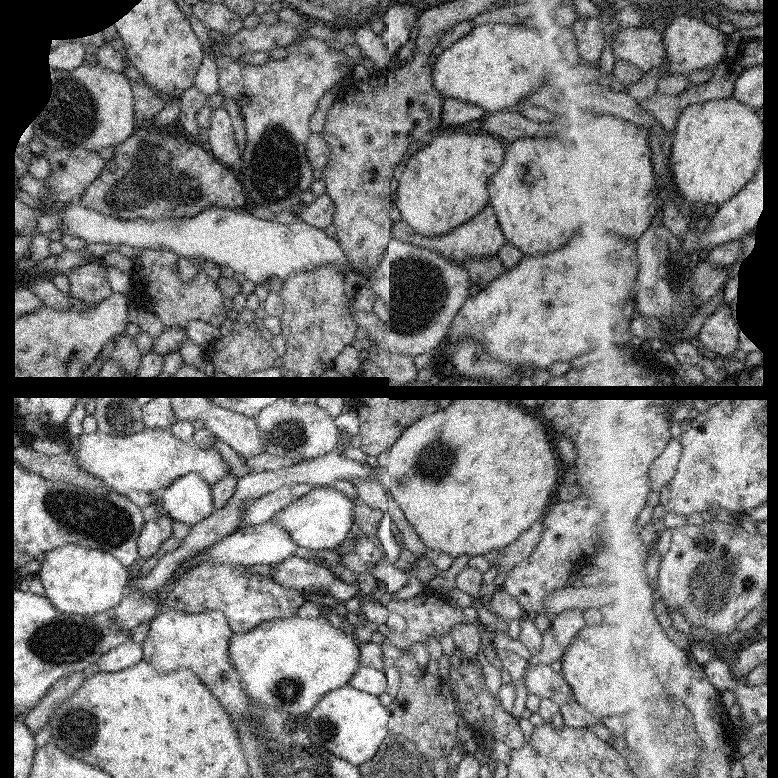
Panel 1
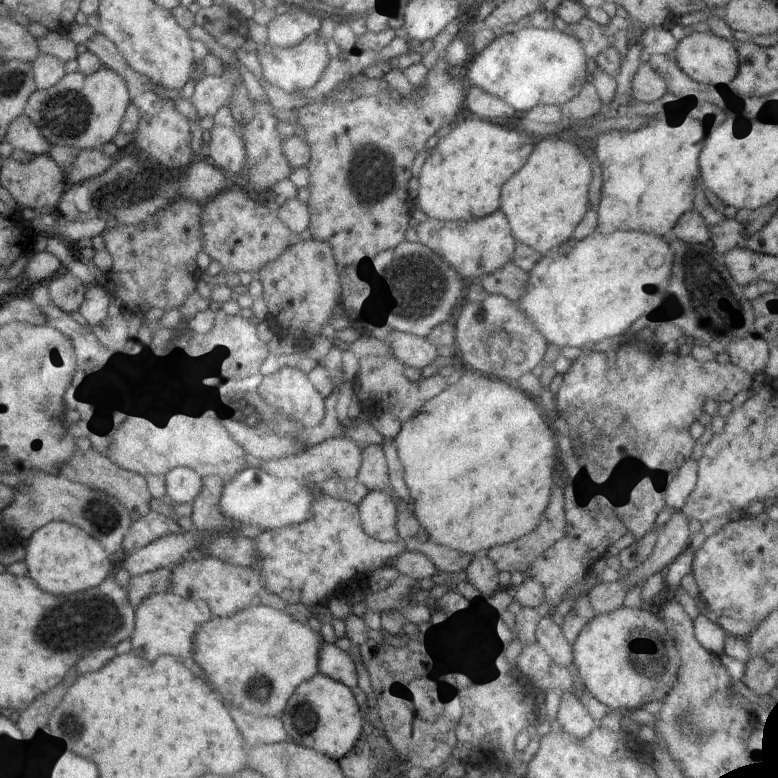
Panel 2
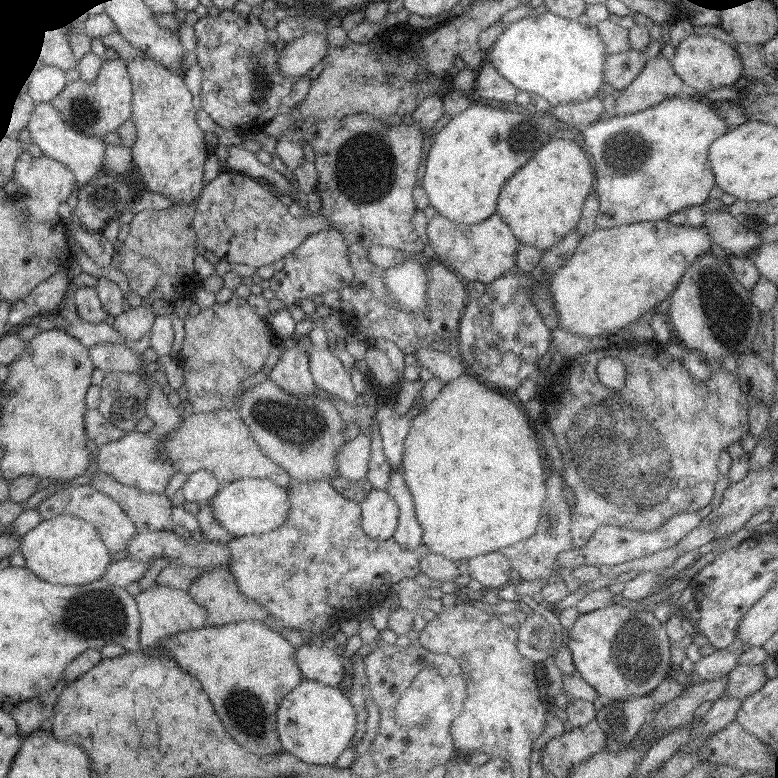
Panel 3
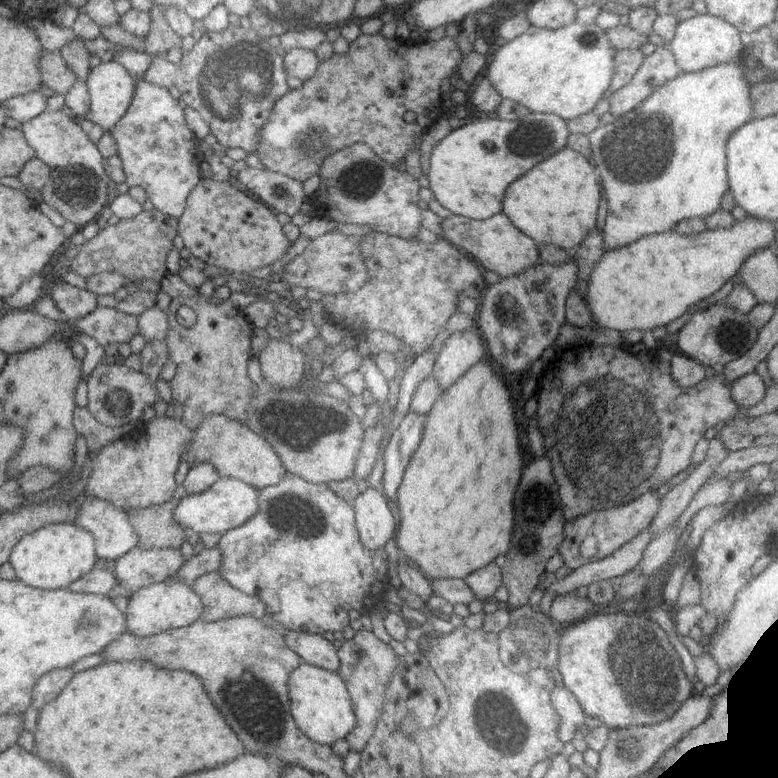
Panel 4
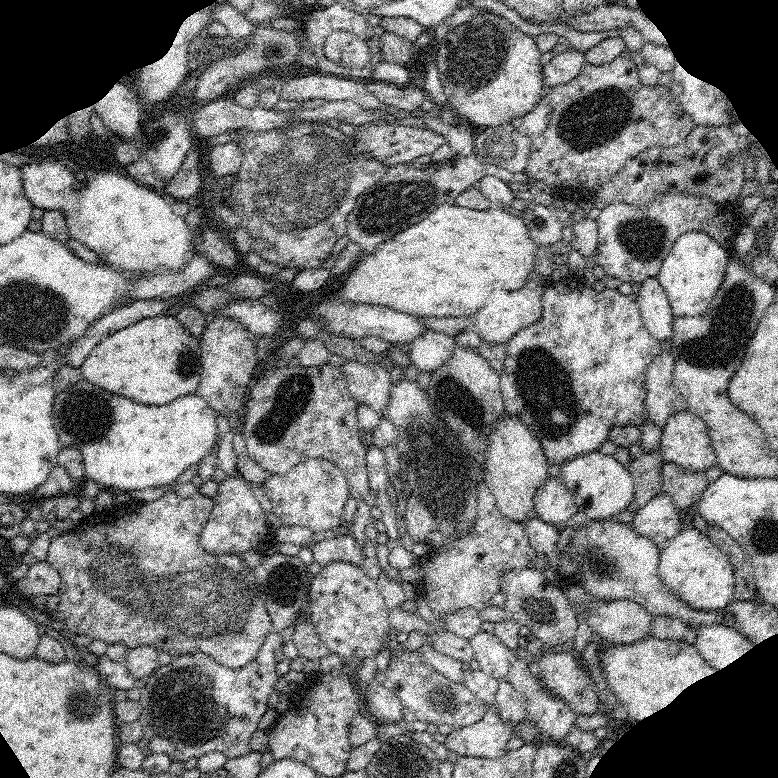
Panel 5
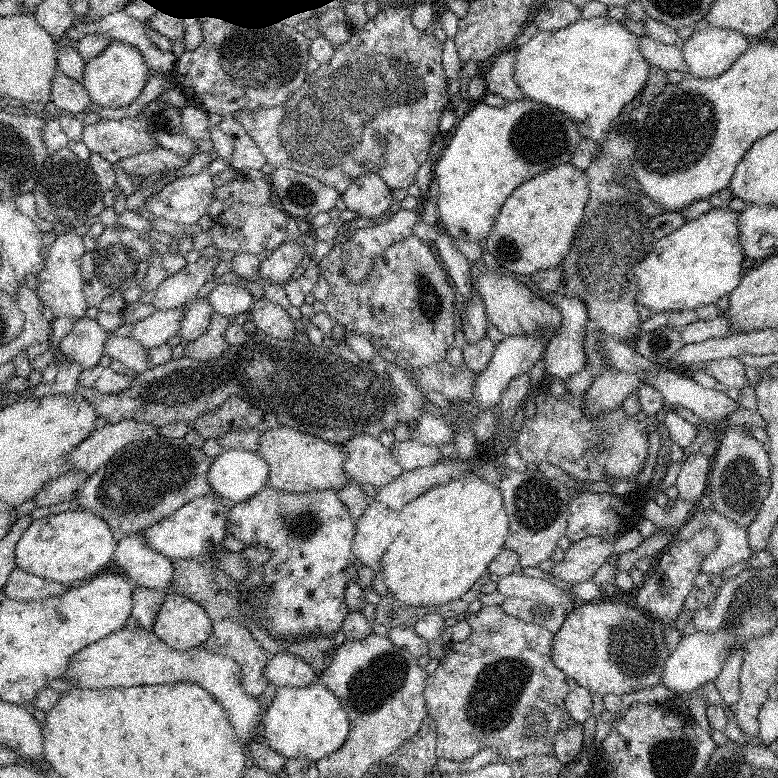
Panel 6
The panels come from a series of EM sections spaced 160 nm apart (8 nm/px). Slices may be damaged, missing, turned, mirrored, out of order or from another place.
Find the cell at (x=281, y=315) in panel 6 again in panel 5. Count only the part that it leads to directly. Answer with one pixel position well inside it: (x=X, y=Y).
(x=419, y=518)

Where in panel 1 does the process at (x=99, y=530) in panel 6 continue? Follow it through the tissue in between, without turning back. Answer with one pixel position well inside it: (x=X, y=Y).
(x=81, y=581)

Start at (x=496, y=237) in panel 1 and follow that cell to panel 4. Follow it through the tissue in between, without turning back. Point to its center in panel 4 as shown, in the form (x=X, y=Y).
(x=498, y=245)

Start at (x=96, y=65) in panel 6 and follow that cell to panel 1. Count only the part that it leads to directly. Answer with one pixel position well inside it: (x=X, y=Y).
(x=91, y=108)

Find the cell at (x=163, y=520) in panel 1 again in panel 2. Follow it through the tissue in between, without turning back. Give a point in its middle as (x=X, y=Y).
(x=145, y=531)

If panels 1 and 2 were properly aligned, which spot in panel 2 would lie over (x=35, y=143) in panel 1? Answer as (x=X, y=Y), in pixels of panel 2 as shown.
(x=22, y=146)

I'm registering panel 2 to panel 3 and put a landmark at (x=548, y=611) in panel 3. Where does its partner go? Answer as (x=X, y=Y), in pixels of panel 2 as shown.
(x=547, y=618)

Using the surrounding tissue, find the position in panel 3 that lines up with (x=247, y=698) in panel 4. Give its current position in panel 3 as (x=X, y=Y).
(x=239, y=716)

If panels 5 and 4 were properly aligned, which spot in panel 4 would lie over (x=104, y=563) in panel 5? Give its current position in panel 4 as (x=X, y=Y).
(x=401, y=86)

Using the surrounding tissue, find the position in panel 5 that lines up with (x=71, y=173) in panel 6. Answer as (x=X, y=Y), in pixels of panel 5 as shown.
(x=385, y=775)

